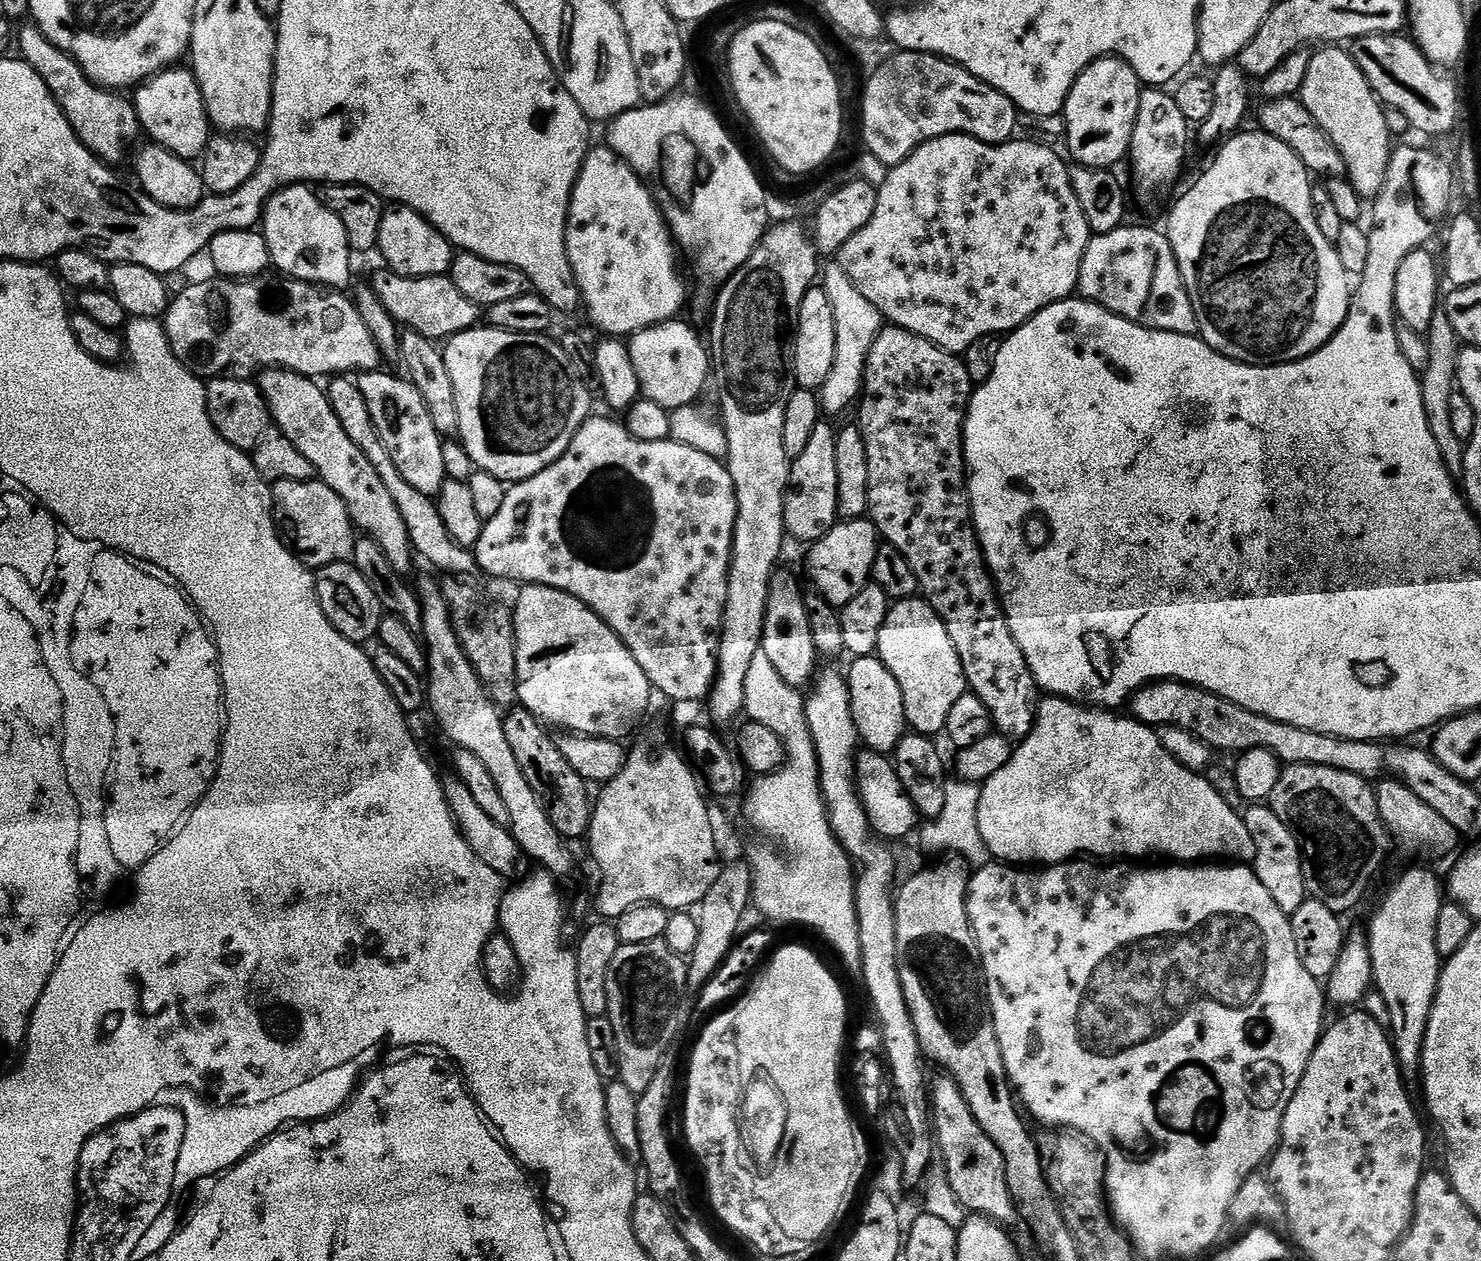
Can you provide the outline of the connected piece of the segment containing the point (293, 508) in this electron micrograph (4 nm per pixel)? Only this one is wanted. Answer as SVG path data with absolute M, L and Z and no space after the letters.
M317 478L307 480L306 482L286 482L283 480L282 482L271 485L271 489L272 514L276 517L277 529L284 543L288 545L288 549L306 567L319 570L331 564L351 561L352 551L354 550L358 536L354 531L354 525L348 513L348 507L342 502L342 498L338 498L338 494L334 494L334 490L330 490L330 486L326 486Z

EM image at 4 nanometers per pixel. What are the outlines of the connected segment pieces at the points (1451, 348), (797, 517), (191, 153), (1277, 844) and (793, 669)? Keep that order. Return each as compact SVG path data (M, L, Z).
M1446 314L1433 317L1426 333L1428 341L1428 367L1420 376L1422 406L1426 410L1426 422L1430 426L1430 434L1434 434L1434 443L1438 446L1438 454L1442 454L1442 462L1453 478L1464 471L1465 441L1454 434L1454 426L1450 422L1450 398L1457 391L1456 358L1460 355L1462 341L1456 335L1454 326L1450 326L1450 318Z
M822 422L818 426L814 426L814 434L810 437L806 450L802 450L802 454L798 454L796 460L791 461L790 471L788 473L788 488L784 492L784 530L789 537L792 536L796 540L801 540L805 546L811 546L816 543L816 541L821 540L826 533L838 523L838 517L840 511L838 510L838 458L834 458L834 446L836 445L836 434L837 429L835 427L831 428L831 423Z
M173 66L144 81L135 89L134 103L141 129L149 132L152 135L149 137L160 147L192 162L204 155L210 135L210 121L196 77L187 67L180 67L184 66Z
M1268 806L1249 807L1243 813L1243 818L1246 830L1250 830L1250 838L1254 838L1256 876L1262 882L1262 886L1266 886L1266 890L1270 890L1270 898L1274 898L1274 902L1278 902L1282 911L1289 914L1296 912L1298 906L1302 906L1302 902L1308 896L1308 891L1302 874L1300 841L1295 831L1288 828L1286 822L1282 822L1282 818L1278 818L1278 814L1274 814L1271 807Z
M777 571L772 577L772 593L768 596L762 634L762 651L766 658L770 658L774 670L778 670L782 682L786 682L786 686L801 690L807 689L818 675L818 657L814 638L810 635L810 618L806 614L804 597L805 593L800 592L799 582L790 573Z

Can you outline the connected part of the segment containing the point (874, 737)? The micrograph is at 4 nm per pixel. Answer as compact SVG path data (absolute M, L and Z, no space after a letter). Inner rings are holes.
M857 656L851 661L846 679L848 682L848 693L850 694L850 710L854 718L856 735L859 743L865 749L885 754L895 753L898 742L906 735L908 719L906 718L906 701L902 698L902 686L898 686L898 678L886 670L886 666L880 661L879 656Z

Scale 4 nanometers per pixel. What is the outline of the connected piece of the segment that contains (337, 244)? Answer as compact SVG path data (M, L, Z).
M291 184L275 192L264 205L262 231L272 255L272 264L280 267L285 277L304 280L333 290L347 289L352 280L352 247L346 242L342 222L322 203L307 184Z

